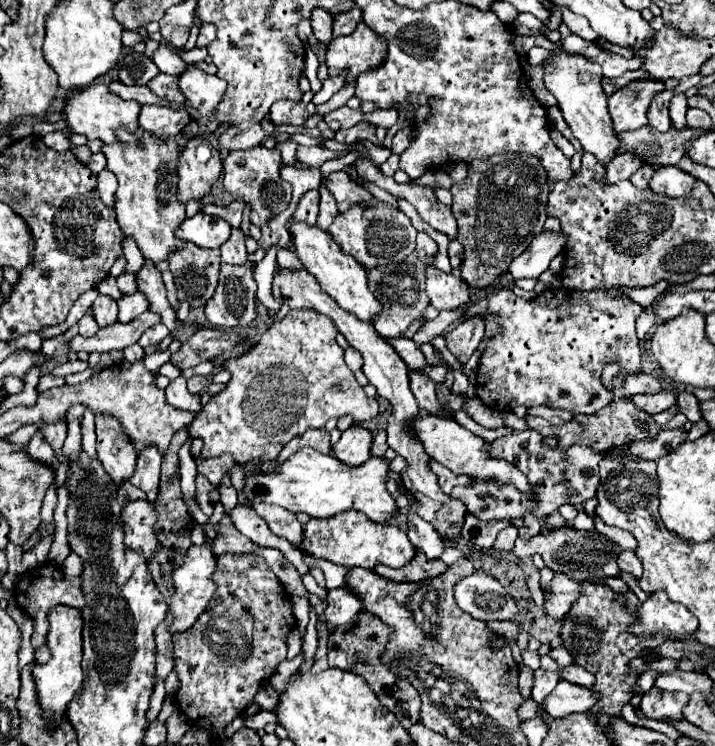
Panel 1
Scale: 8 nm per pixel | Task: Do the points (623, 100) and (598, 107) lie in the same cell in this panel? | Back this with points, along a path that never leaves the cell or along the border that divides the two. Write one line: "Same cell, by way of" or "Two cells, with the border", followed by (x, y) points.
Two cells, with the border (608, 96), (608, 111), (609, 114), (612, 116), (613, 130), (618, 134)

